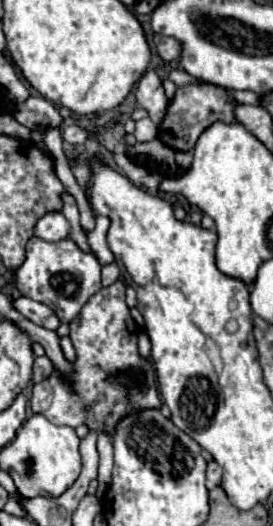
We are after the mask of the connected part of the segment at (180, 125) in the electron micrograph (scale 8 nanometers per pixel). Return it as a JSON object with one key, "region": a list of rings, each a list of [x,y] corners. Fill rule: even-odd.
{"region":[[[208,83],[178,87],[176,97],[168,105],[164,121],[158,127],[158,137],[162,139],[162,143],[172,147],[174,151],[190,151],[194,147],[196,139],[202,135],[202,131],[206,127],[210,127],[214,121],[224,121],[224,123],[234,121],[234,115],[232,115],[234,105],[236,105],[236,101],[230,99],[224,89],[208,85]]]}

